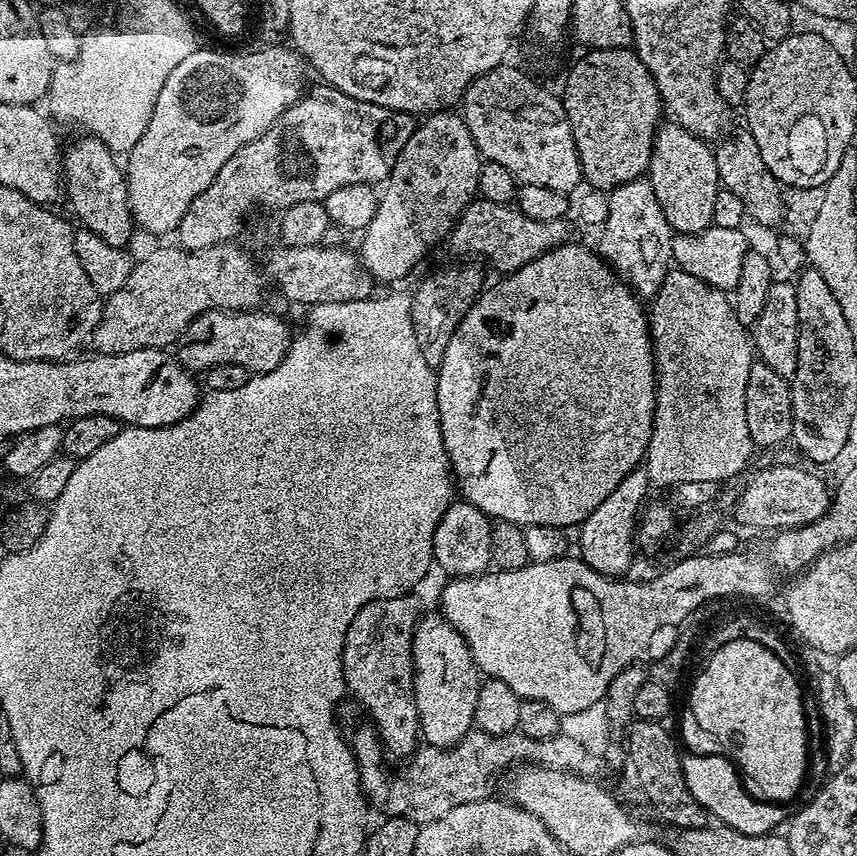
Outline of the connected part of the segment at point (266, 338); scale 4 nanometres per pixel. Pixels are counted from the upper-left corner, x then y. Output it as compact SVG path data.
M265 310L251 312L207 312L190 322L178 341L174 355L183 368L193 374L204 374L222 364L246 366L249 374L269 372L286 358L294 332L280 316Z

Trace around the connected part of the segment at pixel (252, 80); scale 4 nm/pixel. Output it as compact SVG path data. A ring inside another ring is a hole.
M266 46L261 52L215 52L212 48L197 47L174 70L154 102L148 129L138 138L131 152L127 153L126 179L129 208L137 229L145 228L156 236L179 229L190 202L214 182L218 170L244 144L254 142L280 117L288 107L300 99L304 88L306 64L299 52L288 48Z

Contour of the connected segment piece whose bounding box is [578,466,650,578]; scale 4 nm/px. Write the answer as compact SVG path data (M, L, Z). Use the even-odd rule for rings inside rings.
M644 467L635 468L614 491L606 497L606 502L598 505L598 510L590 514L578 526L580 532L579 559L585 560L598 574L603 576L623 577L632 568L632 559L638 553L637 545L637 523L646 501L649 499L648 472Z

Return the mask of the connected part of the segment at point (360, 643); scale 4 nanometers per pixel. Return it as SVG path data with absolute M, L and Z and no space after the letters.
M416 594L371 600L354 614L342 650L345 689L366 713L378 733L383 751L392 756L411 757L418 747L420 719L414 698L412 635L422 615Z

